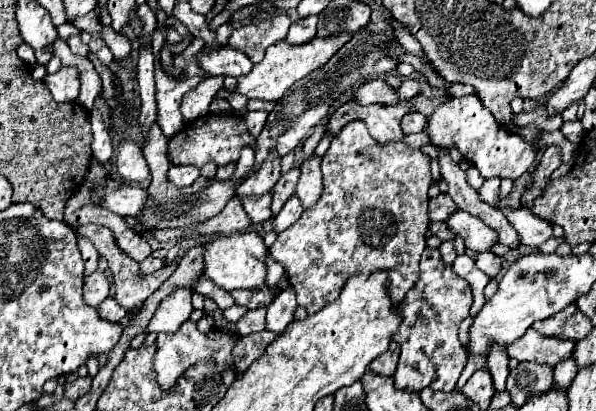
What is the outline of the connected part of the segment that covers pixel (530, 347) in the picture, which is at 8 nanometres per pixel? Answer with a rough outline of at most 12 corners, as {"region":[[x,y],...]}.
{"region":[[529,328],[507,344],[511,358],[555,366],[575,348]]}

